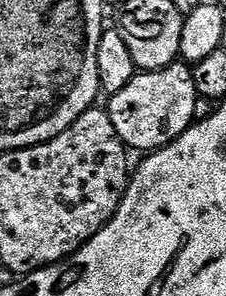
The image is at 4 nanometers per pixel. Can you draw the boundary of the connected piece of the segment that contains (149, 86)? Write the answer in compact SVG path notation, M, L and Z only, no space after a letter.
M174 63L166 69L156 69L150 73L138 72L131 83L123 87L123 91L112 94L108 101L107 112L111 123L115 123L119 139L130 150L162 149L163 146L178 141L198 116L199 98L193 70L185 63Z

